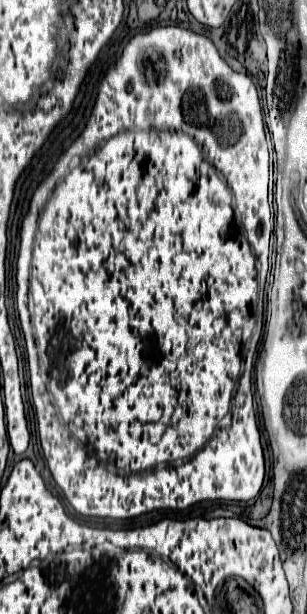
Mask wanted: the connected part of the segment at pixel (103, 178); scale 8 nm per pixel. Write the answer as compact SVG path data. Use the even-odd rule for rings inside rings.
M177 25L157 27L149 32L150 34L148 32L137 34L138 40L132 42L136 38L134 36L124 47L122 58L106 72L104 80L100 82L98 100L96 100L92 118L86 124L86 130L61 155L46 180L34 192L28 216L24 218L22 230L20 230L22 240L20 240L20 254L18 254L18 264L16 264L18 268L16 310L20 314L20 326L26 338L28 366L30 366L30 390L32 390L32 402L36 410L38 434L40 434L44 458L48 462L52 478L64 498L72 504L72 508L82 516L94 516L94 518L134 518L134 516L140 516L144 512L152 512L158 508L184 510L202 500L246 502L258 496L258 492L262 490L262 482L264 482L264 452L262 452L260 430L258 430L257 414L251 392L257 347L263 335L264 305L256 304L263 302L269 269L269 252L274 248L274 240L272 240L274 214L272 214L272 198L270 198L270 152L268 152L266 134L264 134L262 106L260 106L258 92L256 92L252 78L246 74L234 72L220 58L216 46L206 36L194 34L192 30L182 30ZM142 34L148 34L148 46L144 46ZM151 44L164 60L166 68L162 74L155 74L153 68L150 68L151 61L145 52L150 52ZM208 122L224 122L224 146L218 142ZM58 414L68 426L60 420ZM226 414L230 414L230 424L222 426L220 420ZM72 434L78 440L82 440L82 444L92 448L92 452L98 458L92 456L86 446L80 446L80 442L72 438ZM106 466L112 466L116 470L124 470L130 474L124 474L124 472L116 474L108 470Z

